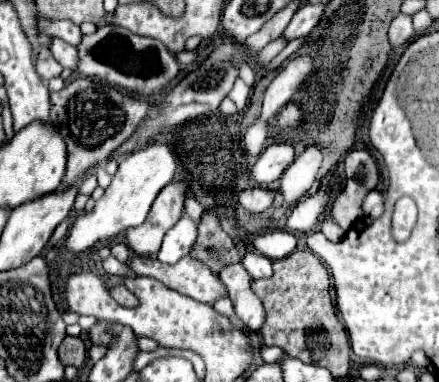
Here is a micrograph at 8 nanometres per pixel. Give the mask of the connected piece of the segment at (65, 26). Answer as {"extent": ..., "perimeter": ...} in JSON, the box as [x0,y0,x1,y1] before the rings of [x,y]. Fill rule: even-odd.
{"extent":[38,16,82,46],"perimeter":[[[38,16],[38,28],[42,34],[52,34],[52,36],[68,42],[70,46],[78,46],[82,40],[80,26],[72,24],[70,20],[44,20]]]}

